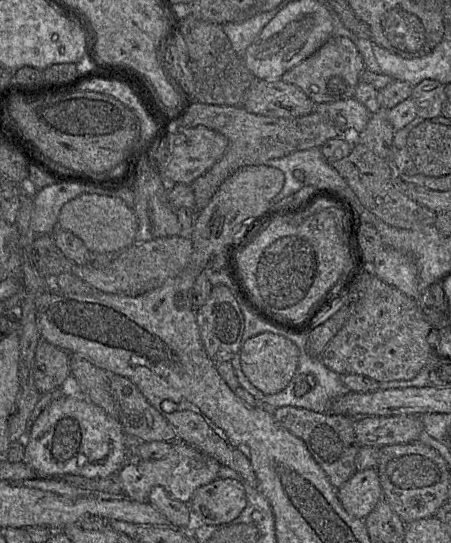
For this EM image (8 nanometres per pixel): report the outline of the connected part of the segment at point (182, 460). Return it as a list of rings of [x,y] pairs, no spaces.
[[[173,441],[171,451],[164,458],[157,460],[128,460],[117,472],[124,494],[130,499],[149,503],[149,494],[154,486],[163,486],[170,496],[189,504],[194,492],[201,486],[218,478],[221,464],[184,441]]]

